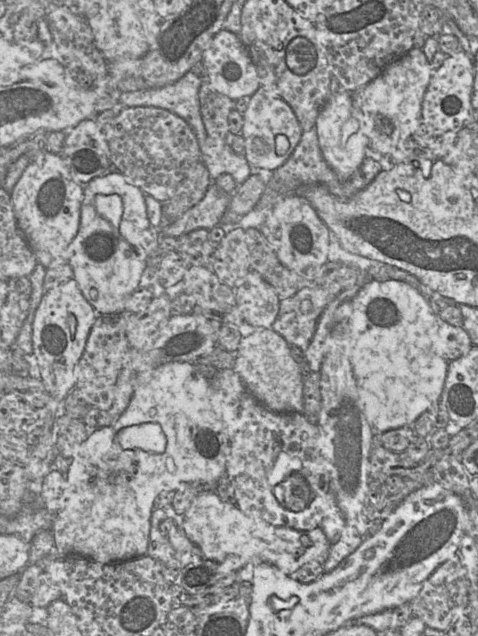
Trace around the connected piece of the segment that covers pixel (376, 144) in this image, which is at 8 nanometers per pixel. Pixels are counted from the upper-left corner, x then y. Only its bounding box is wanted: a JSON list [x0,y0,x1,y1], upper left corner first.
[352,48,432,157]

